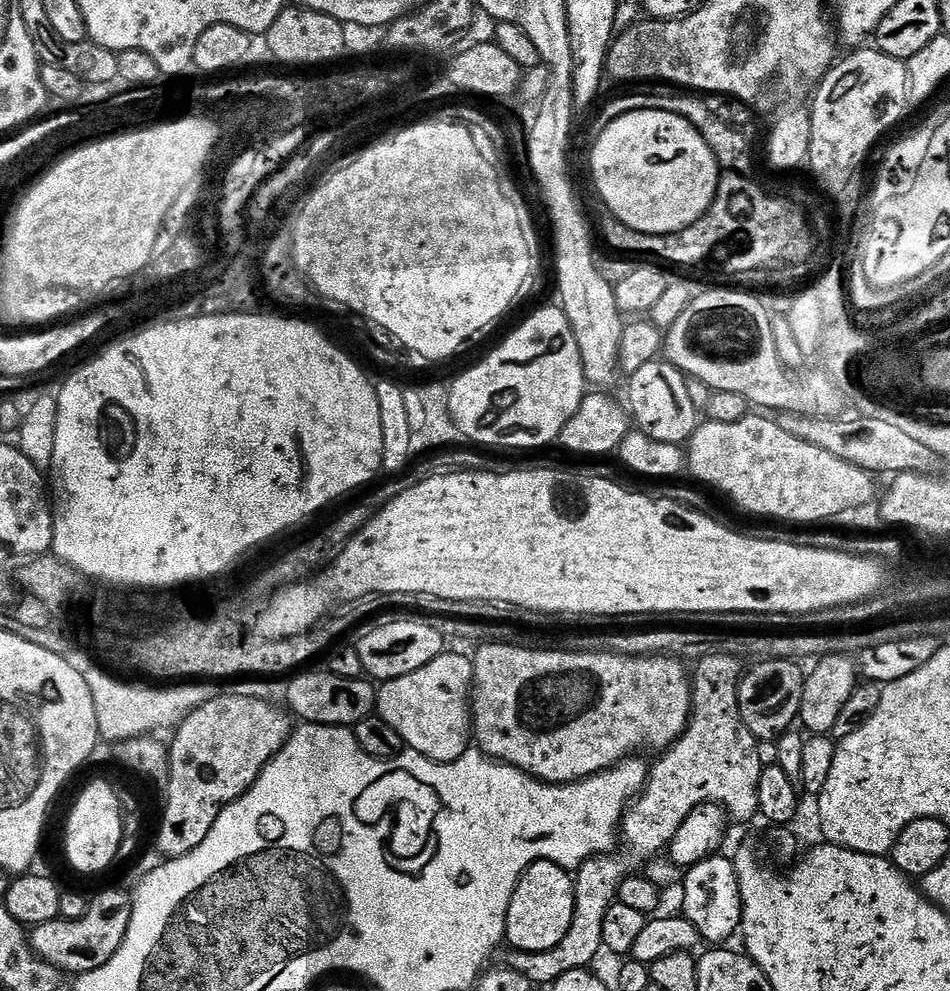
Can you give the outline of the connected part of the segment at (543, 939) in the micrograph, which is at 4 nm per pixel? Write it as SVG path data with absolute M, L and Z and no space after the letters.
M549 860L531 864L522 874L510 898L504 931L507 943L518 952L545 952L558 946L562 938L566 938L570 922L574 922L575 901L576 881L570 875L569 869L559 868Z

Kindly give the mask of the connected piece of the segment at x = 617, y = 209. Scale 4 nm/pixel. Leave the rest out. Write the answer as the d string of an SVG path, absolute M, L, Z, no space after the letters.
M653 106L607 121L603 127L592 148L592 176L605 206L621 224L642 234L665 236L698 222L708 213L720 187L722 165L687 115L663 112L659 106Z

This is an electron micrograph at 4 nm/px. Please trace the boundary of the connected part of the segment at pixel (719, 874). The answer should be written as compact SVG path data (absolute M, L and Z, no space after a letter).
M724 854L708 856L692 868L687 869L682 876L684 884L684 909L682 915L698 930L701 941L709 945L720 946L732 935L740 932L742 918L742 902L740 901L740 887L736 877L736 865Z

